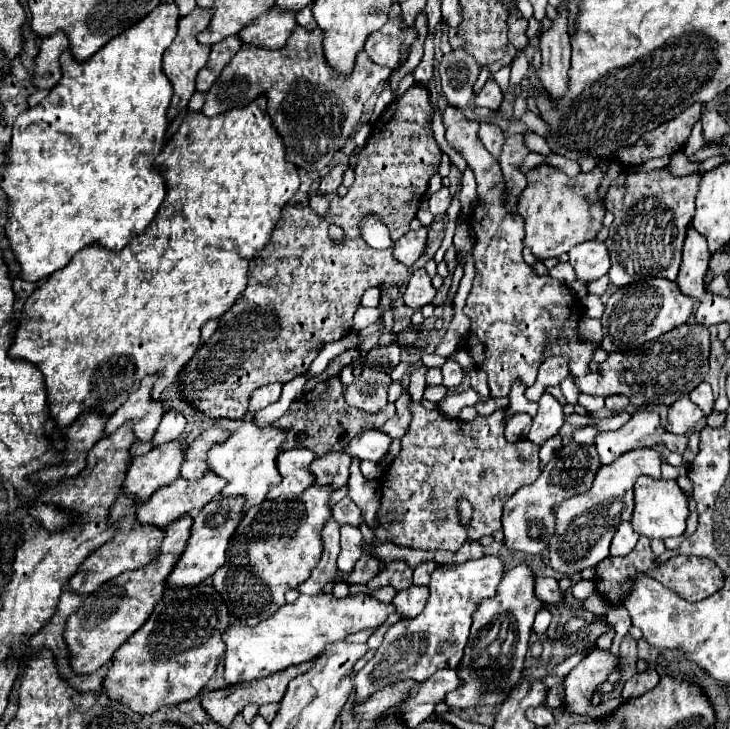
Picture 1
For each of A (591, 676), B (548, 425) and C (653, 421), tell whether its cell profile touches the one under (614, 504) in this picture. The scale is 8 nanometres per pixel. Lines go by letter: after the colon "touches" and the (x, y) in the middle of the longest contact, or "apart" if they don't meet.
A: apart
B: apart
C: touches (627, 452)

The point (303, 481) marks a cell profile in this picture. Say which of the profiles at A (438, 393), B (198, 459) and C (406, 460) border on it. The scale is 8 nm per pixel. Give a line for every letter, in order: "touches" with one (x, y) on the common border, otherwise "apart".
A: apart
B: apart
C: apart

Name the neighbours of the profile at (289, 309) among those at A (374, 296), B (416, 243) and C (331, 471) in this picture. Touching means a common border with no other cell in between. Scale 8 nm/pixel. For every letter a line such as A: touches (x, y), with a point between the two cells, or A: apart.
A: touches (364, 291)
B: touches (398, 259)
C: apart

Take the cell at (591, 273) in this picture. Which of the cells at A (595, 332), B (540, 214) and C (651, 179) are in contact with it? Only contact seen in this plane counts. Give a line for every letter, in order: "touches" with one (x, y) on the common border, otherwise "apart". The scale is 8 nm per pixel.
A: apart
B: touches (580, 243)
C: touches (609, 257)

